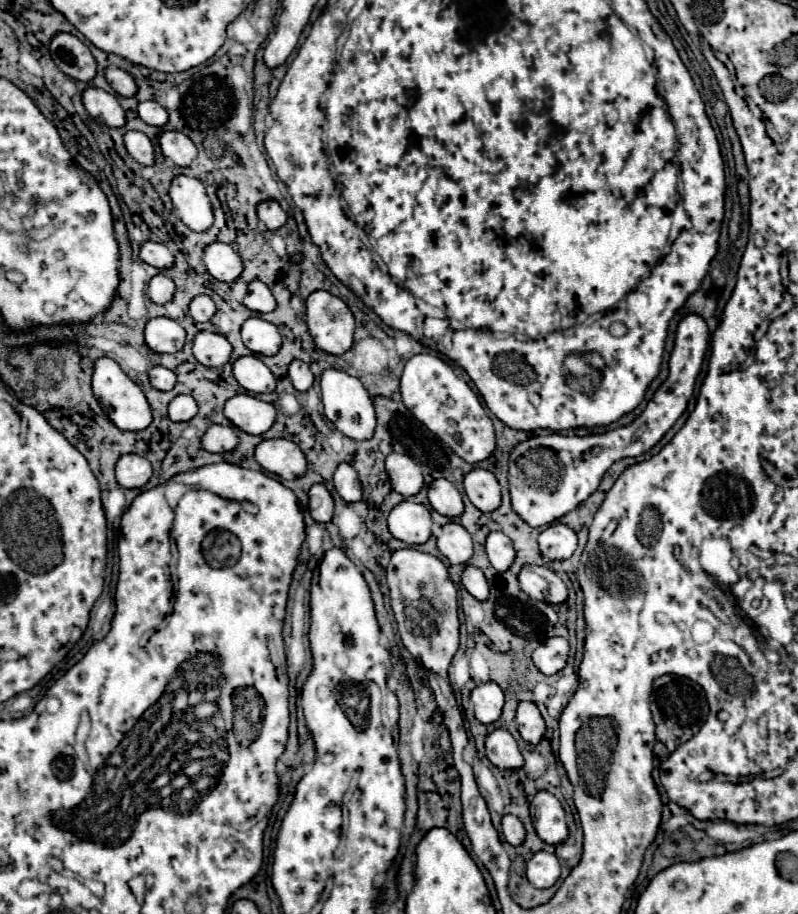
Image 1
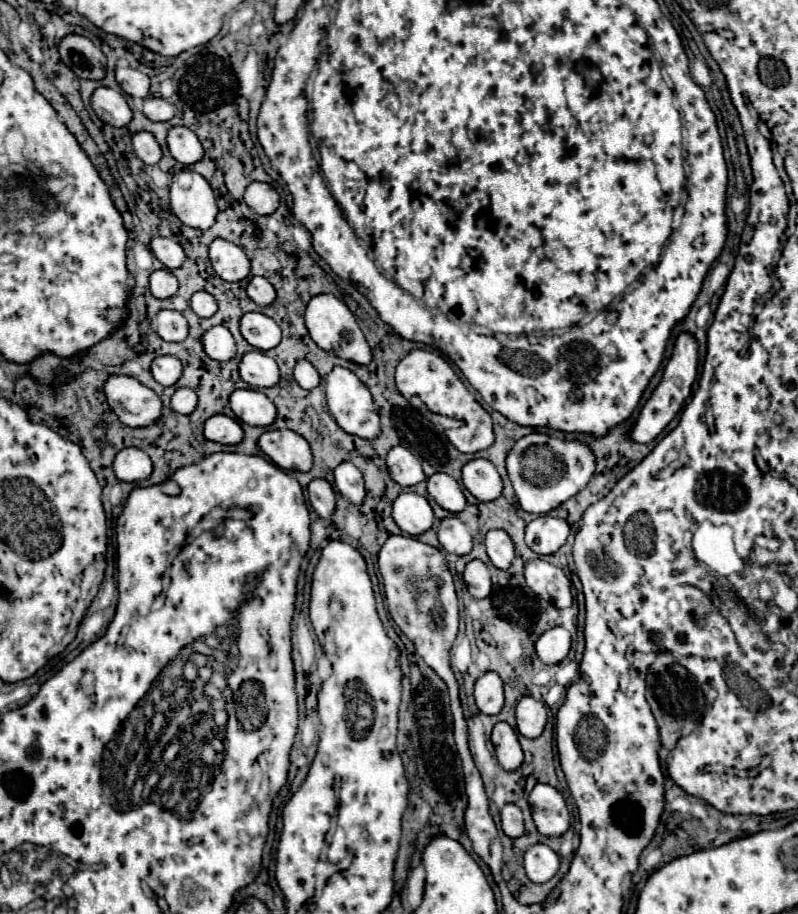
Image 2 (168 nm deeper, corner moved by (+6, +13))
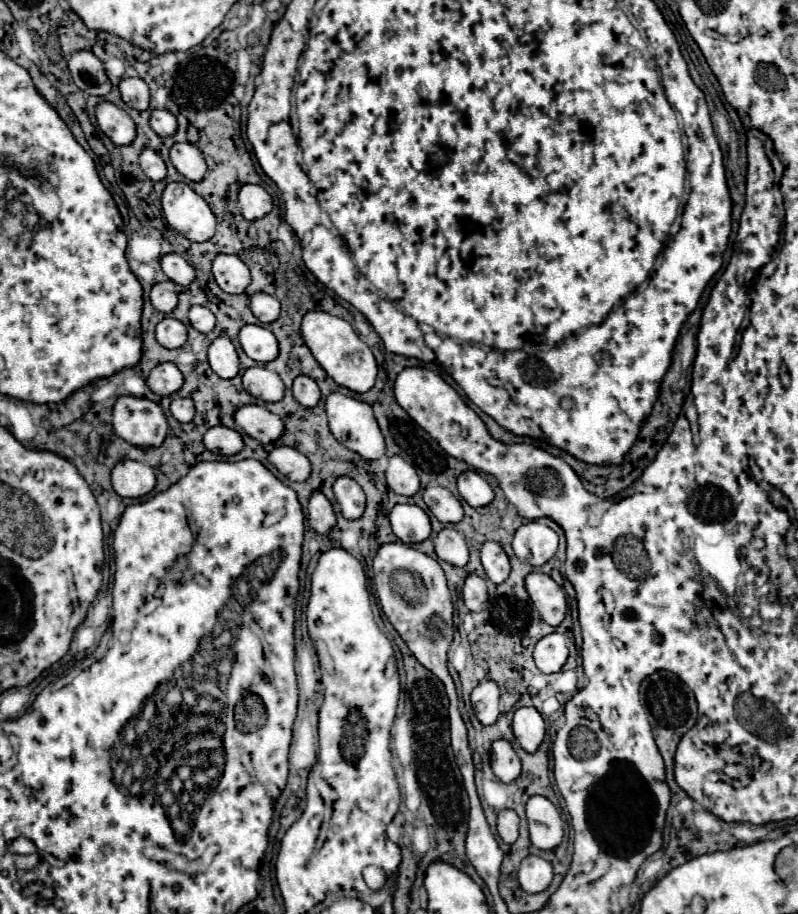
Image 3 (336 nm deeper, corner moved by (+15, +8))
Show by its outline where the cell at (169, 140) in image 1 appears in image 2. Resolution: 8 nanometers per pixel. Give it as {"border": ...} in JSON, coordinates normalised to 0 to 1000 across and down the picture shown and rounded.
{"border":[[[217,138],[209,147],[209,160],[214,171],[227,179],[244,179],[254,173],[254,160],[249,151],[232,138]]]}

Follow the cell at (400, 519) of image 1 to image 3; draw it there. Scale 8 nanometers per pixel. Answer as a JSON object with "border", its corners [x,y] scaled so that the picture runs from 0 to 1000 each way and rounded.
{"border":[[[496,553],[489,561],[489,572],[504,594],[529,594],[541,583],[539,568],[524,553]]]}

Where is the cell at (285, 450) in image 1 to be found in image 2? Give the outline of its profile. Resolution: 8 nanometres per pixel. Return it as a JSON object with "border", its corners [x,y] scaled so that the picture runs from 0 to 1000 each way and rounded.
{"border":[[[337,470],[325,477],[325,490],[355,514],[385,516],[390,512],[390,490],[367,470]]]}

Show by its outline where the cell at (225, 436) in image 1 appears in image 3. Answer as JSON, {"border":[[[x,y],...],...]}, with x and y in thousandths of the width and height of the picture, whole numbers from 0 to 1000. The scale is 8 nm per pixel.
{"border":[[[266,467],[256,476],[256,487],[258,487],[258,491],[263,491],[266,496],[273,496],[273,498],[296,498],[303,493],[306,482],[303,482],[303,476],[293,469]]]}

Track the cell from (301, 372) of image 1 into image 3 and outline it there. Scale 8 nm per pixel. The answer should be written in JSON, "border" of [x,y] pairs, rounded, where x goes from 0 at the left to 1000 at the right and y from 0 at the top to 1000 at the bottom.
{"border":[[[376,410],[376,412],[368,415],[366,428],[368,428],[368,437],[383,447],[396,445],[398,439],[401,439],[401,426],[398,426],[396,417],[383,412],[383,410]]]}

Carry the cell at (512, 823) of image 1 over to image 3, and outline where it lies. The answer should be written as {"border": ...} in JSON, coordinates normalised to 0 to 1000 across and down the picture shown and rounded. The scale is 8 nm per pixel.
{"border":[[[632,885],[624,889],[624,914],[629,916],[632,922],[644,922],[649,918],[649,903],[652,896],[644,887]]]}

